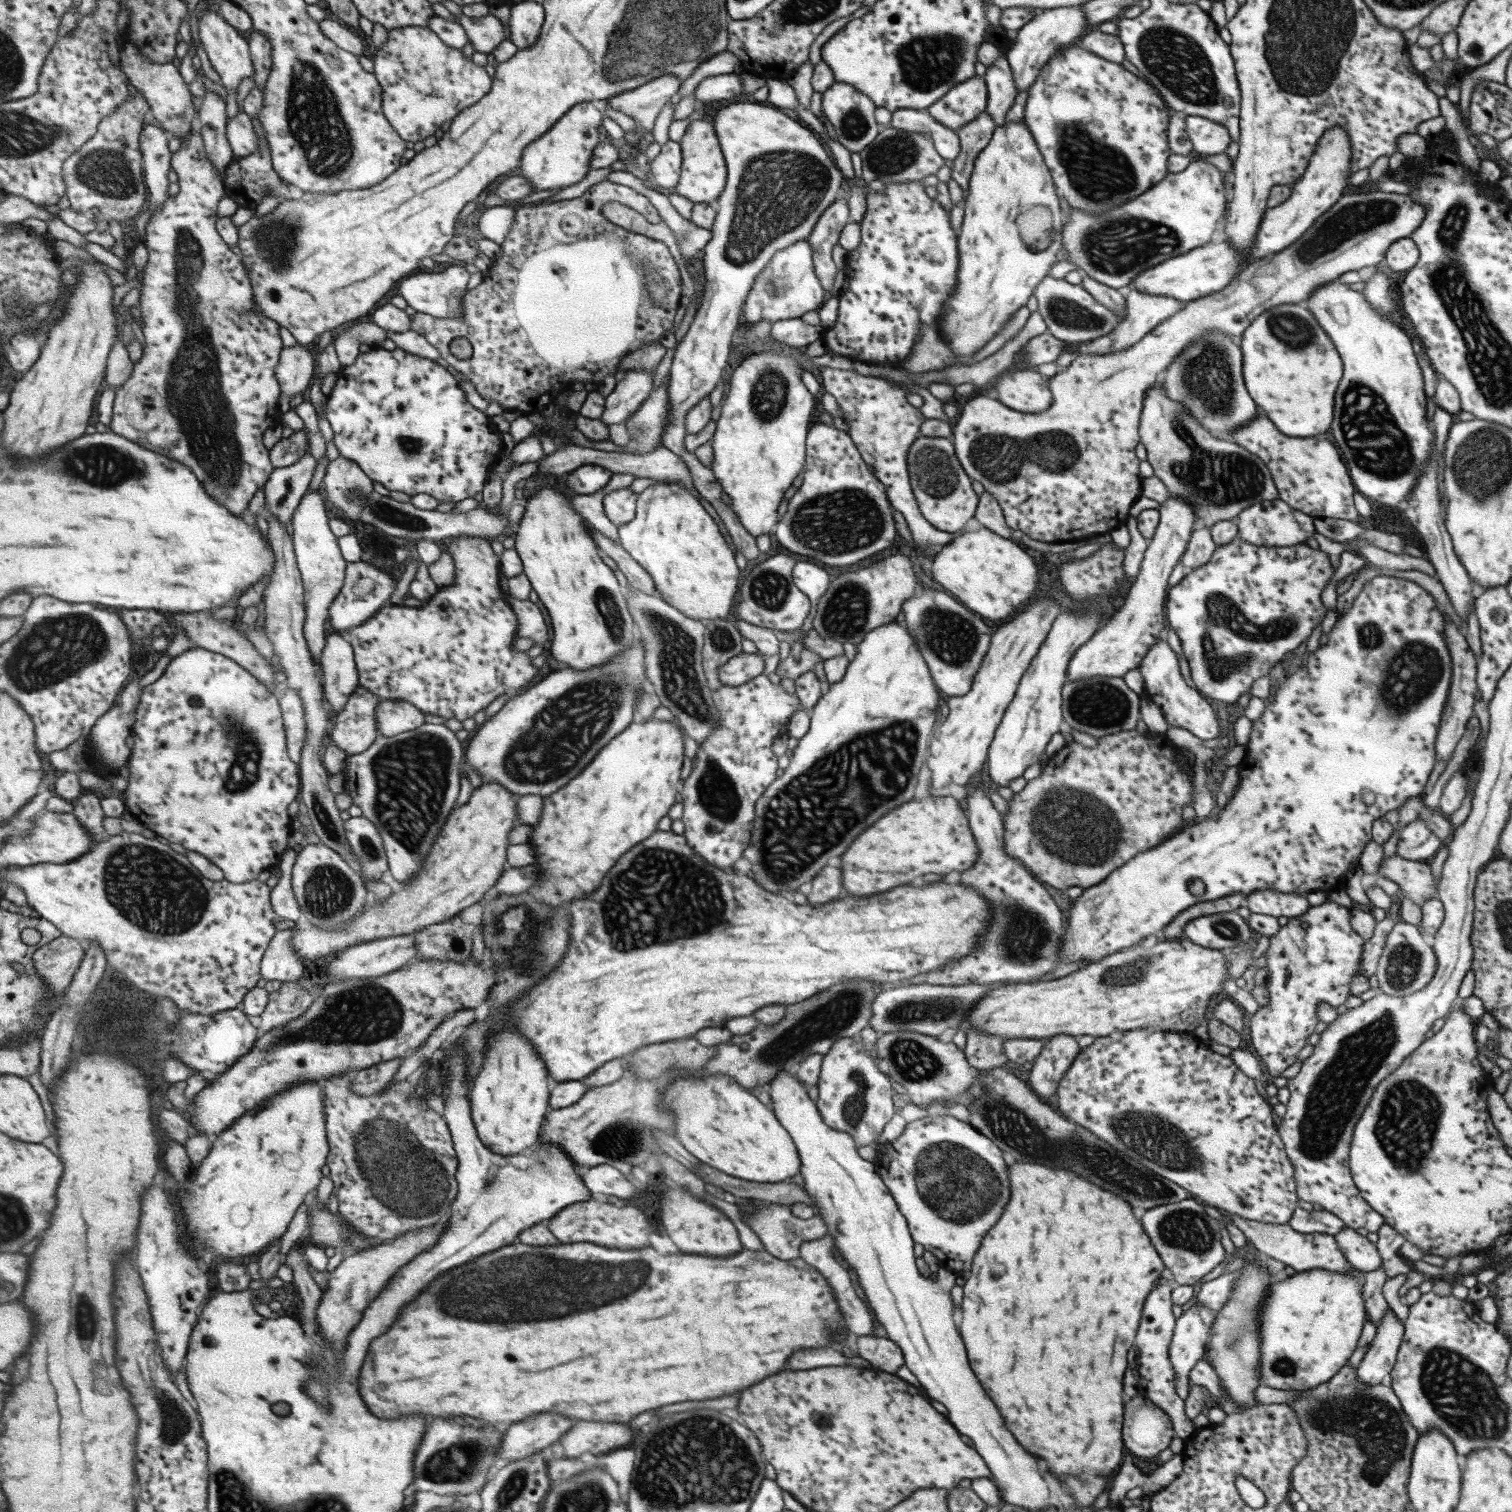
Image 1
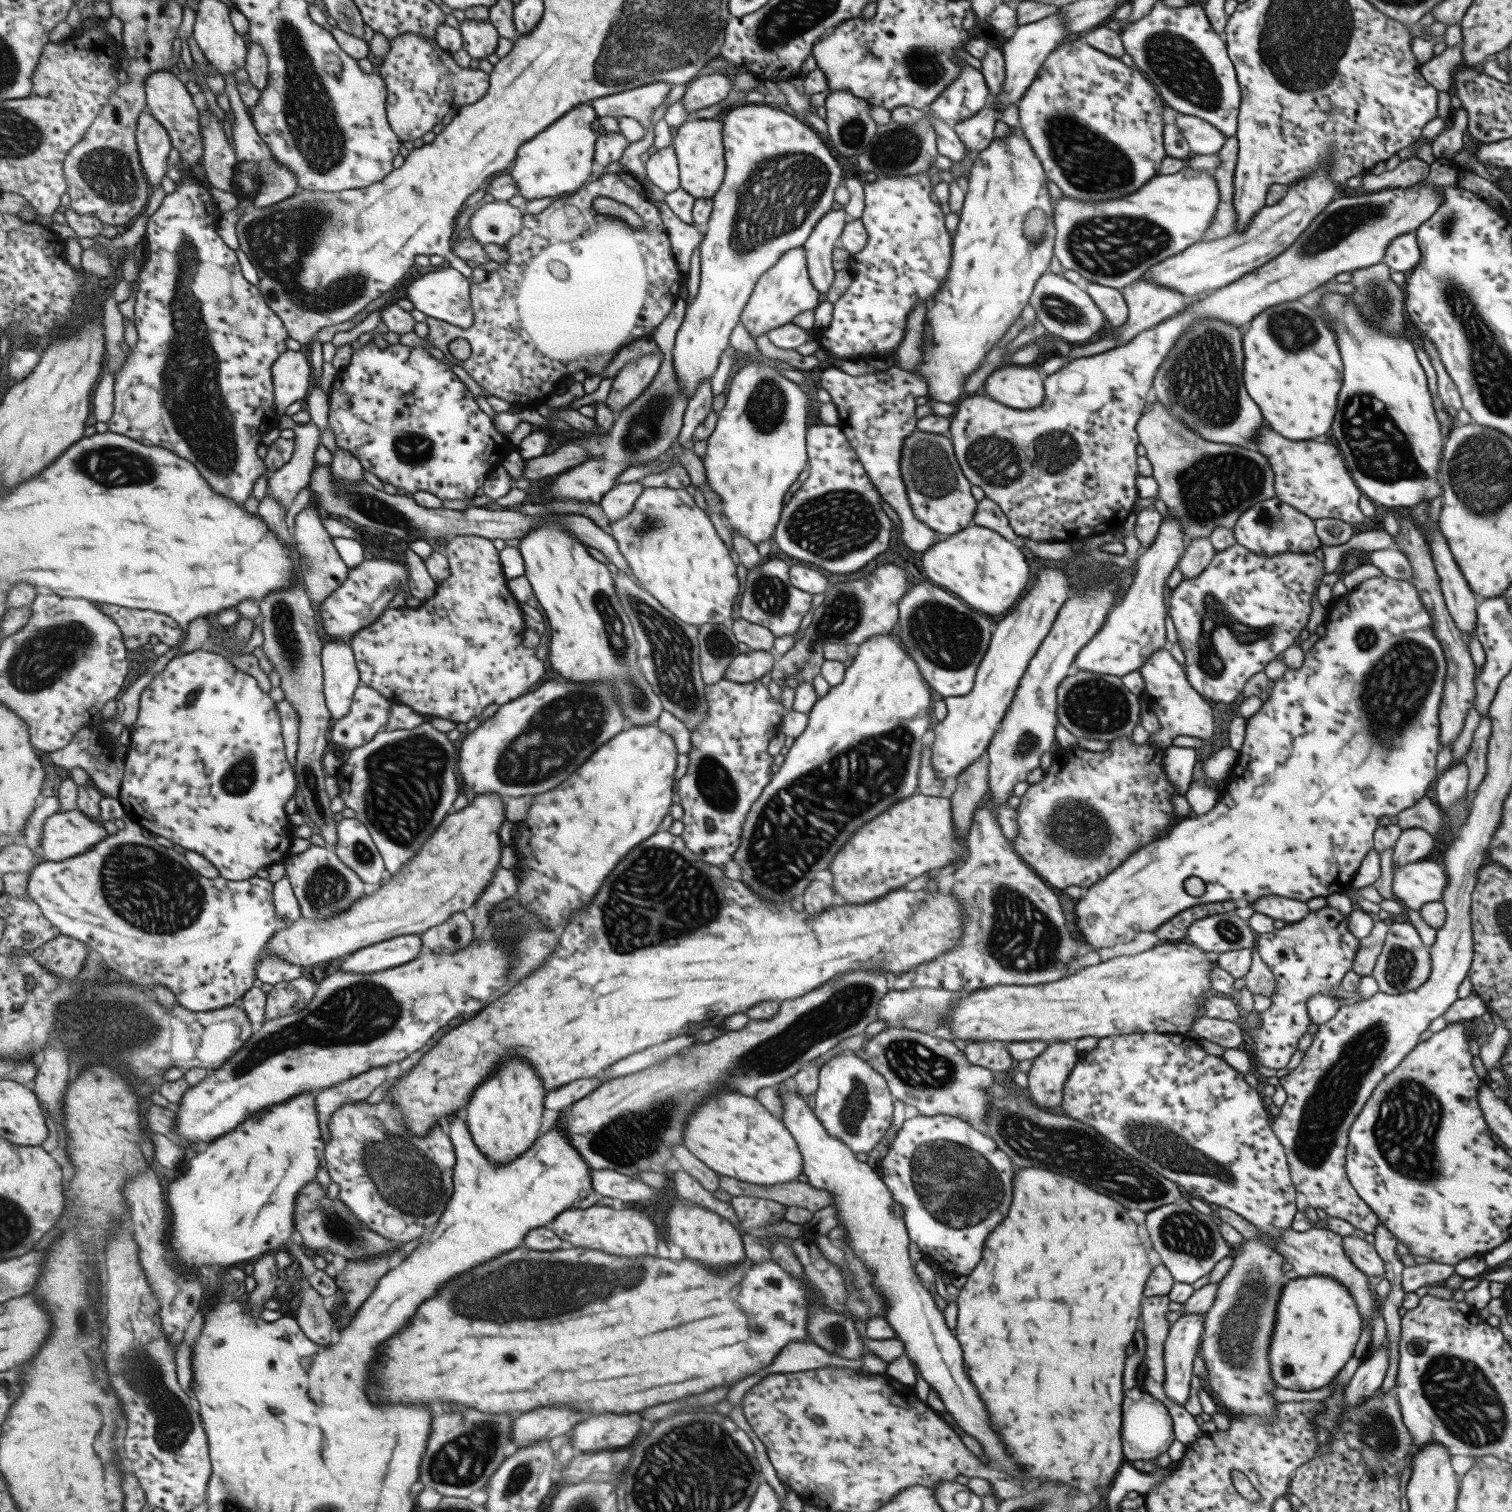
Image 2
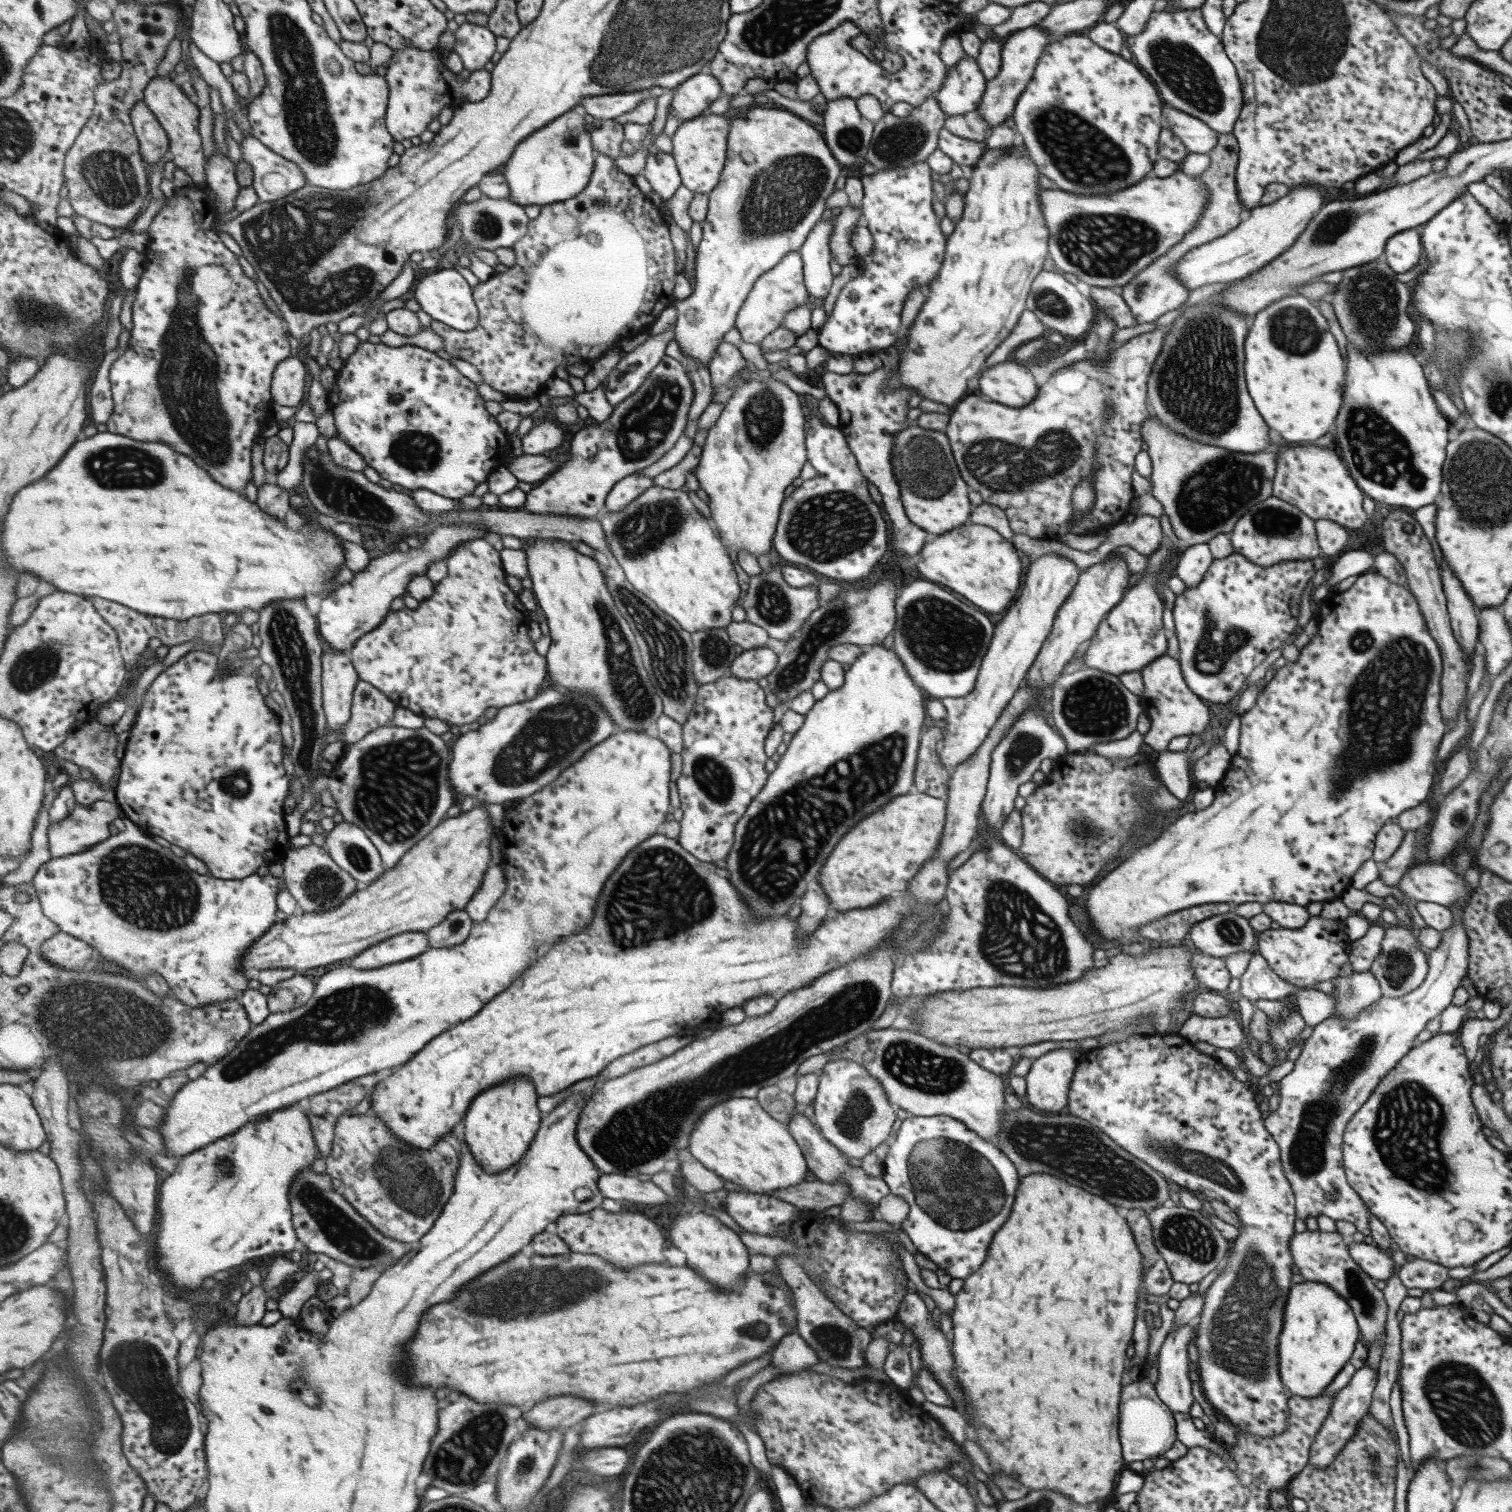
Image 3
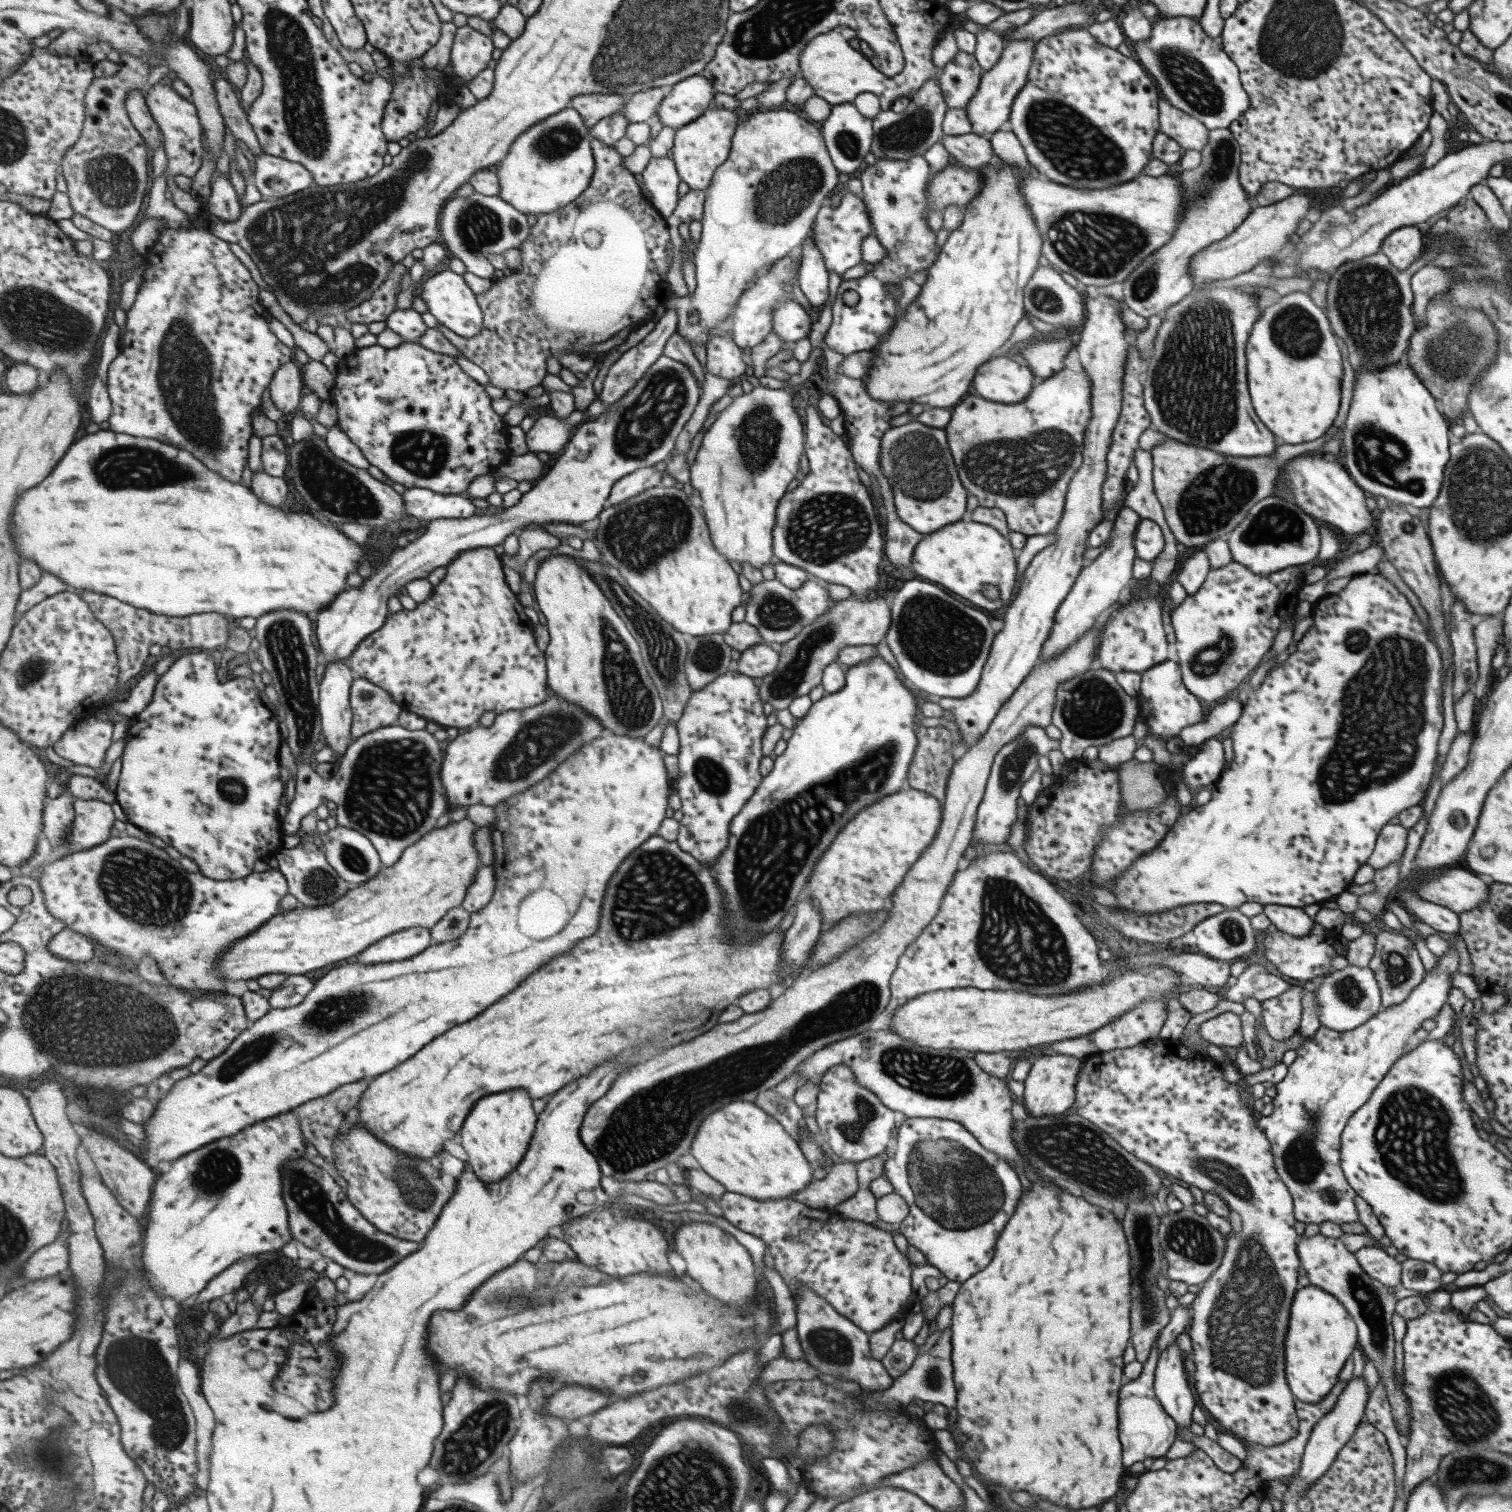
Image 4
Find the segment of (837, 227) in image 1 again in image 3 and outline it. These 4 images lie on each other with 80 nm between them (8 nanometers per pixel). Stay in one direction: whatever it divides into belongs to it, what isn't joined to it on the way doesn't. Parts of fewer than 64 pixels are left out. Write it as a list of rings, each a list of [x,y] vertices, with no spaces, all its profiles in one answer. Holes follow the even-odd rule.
[[[819,221],[806,236],[797,250],[802,260],[803,286],[810,294],[814,304],[818,304],[827,295],[832,284],[829,269],[829,239],[833,221]]]

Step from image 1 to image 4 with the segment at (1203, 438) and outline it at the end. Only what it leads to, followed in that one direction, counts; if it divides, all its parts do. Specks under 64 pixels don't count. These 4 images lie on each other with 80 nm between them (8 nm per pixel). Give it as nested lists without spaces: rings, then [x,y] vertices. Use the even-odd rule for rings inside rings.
[[[1327,430],[1327,434],[1323,438],[1319,437],[1308,443],[1279,445],[1267,456],[1232,457],[1198,446],[1186,445],[1165,436],[1163,442],[1150,449],[1152,487],[1154,498],[1161,505],[1165,522],[1174,539],[1191,549],[1217,537],[1227,536],[1243,520],[1247,511],[1256,502],[1273,494],[1278,471],[1290,458],[1315,451],[1318,448],[1317,446],[1323,446],[1323,443],[1329,438],[1331,438],[1331,430]]]

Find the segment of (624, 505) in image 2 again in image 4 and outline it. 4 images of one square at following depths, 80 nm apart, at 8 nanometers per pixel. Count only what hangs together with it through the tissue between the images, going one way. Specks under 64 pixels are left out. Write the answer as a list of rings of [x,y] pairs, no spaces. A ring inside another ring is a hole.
[[[654,466],[636,470],[616,482],[616,485],[612,488],[609,505],[623,504],[646,490],[661,487],[661,480],[663,480],[663,472],[657,470]]]

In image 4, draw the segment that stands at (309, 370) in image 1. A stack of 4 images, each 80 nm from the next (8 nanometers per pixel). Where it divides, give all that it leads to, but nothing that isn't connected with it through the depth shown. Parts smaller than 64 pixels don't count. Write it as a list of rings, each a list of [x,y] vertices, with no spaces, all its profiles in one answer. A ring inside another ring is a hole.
[[[293,360],[277,369],[269,391],[275,406],[285,415],[297,411],[308,392],[301,365]]]

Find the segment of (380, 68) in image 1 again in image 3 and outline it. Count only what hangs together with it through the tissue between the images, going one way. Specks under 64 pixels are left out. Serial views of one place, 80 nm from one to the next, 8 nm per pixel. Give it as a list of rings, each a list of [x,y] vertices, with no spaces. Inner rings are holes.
[[[410,46],[393,52],[387,62],[384,77],[388,79],[390,86],[390,99],[386,120],[396,142],[421,136],[429,128],[429,124],[443,112],[443,108],[479,102],[492,92],[492,71],[481,69],[469,74],[453,73],[444,61],[433,51]]]

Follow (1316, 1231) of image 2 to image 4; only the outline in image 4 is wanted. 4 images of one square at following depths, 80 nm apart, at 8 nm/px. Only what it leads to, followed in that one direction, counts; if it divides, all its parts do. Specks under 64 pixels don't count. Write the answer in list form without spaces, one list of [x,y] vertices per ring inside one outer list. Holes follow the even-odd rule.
[[[1321,1234],[1311,1238],[1300,1237],[1296,1253],[1310,1284],[1332,1294],[1333,1298],[1336,1298],[1351,1315],[1356,1324],[1357,1347],[1360,1348],[1365,1359],[1373,1362],[1379,1382],[1385,1385],[1394,1425],[1400,1436],[1404,1433],[1408,1435],[1408,1400],[1400,1389],[1395,1389],[1397,1385],[1394,1384],[1393,1335],[1390,1320],[1398,1300],[1418,1296],[1421,1293],[1405,1288],[1400,1282],[1395,1286],[1395,1292],[1386,1292],[1385,1287],[1377,1284],[1362,1271],[1353,1253],[1347,1251],[1337,1238],[1324,1238]]]

